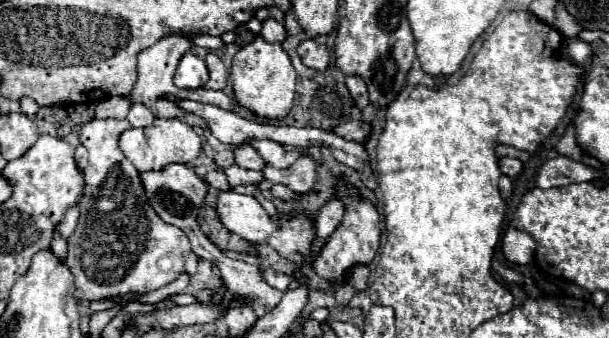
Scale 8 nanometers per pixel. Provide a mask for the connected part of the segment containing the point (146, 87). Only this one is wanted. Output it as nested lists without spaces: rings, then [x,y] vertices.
[[[171,35],[165,37],[161,41],[157,41],[153,47],[147,47],[145,51],[139,53],[139,77],[133,85],[133,89],[129,91],[129,95],[125,95],[125,99],[129,99],[131,103],[143,103],[147,107],[153,107],[153,103],[157,99],[171,99],[171,101],[179,101],[179,99],[191,99],[191,101],[201,101],[201,103],[209,103],[209,105],[217,105],[221,109],[231,109],[233,107],[233,99],[227,97],[223,91],[187,91],[187,89],[179,89],[173,83],[173,73],[177,69],[179,59],[191,49],[191,45],[199,45],[199,47],[207,47],[211,51],[221,49],[223,41],[221,37],[213,37],[213,35],[197,35],[197,37],[181,37],[181,35]]]

